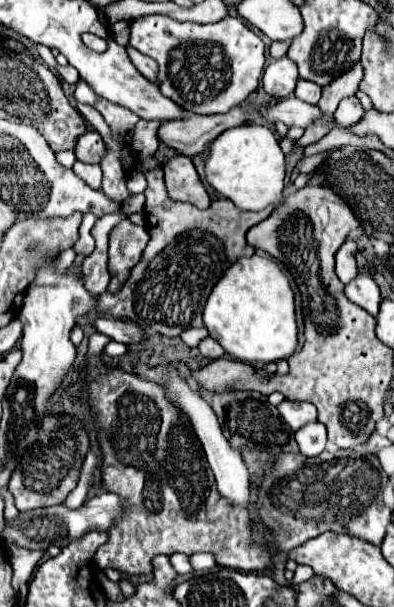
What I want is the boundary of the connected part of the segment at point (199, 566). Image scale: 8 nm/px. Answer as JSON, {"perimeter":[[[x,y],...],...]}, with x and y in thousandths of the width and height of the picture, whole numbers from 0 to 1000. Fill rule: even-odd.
{"perimeter":[[[492,911],[492,914],[482,918],[482,931],[487,931],[487,937],[513,941],[513,937],[543,934],[548,924],[543,924],[543,914],[533,914],[533,911]]]}

